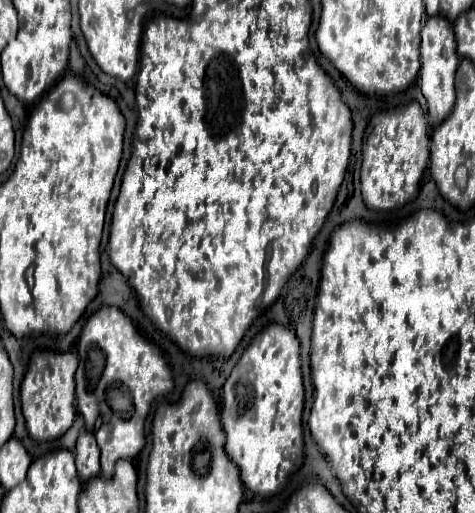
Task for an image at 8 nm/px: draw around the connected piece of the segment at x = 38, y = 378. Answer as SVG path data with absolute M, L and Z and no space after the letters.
M39 351L33 355L31 365L21 383L21 407L27 425L27 433L35 441L53 441L65 435L75 419L75 353Z

